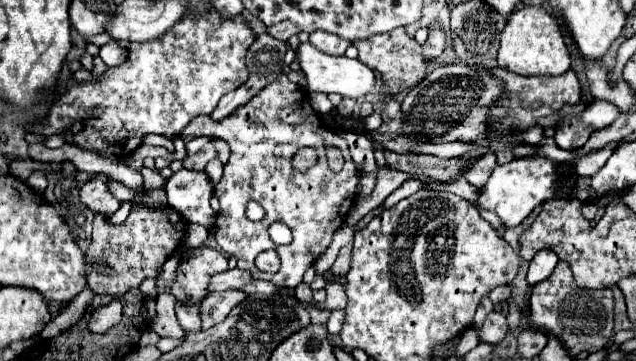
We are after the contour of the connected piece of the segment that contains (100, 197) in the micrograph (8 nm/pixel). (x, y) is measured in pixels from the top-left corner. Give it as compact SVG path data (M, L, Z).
M93 174L81 188L81 202L89 206L93 212L101 212L111 216L113 212L119 210L119 202L111 196L109 188L109 176L107 174Z

